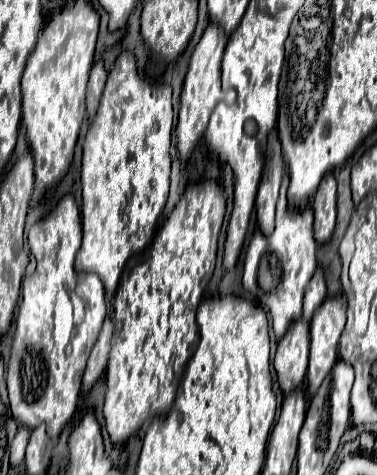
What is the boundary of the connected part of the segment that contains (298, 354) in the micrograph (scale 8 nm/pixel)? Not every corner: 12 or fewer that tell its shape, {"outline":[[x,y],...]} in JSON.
{"outline":[[300,318],[278,342],[274,370],[284,394],[306,376],[310,324]]}

